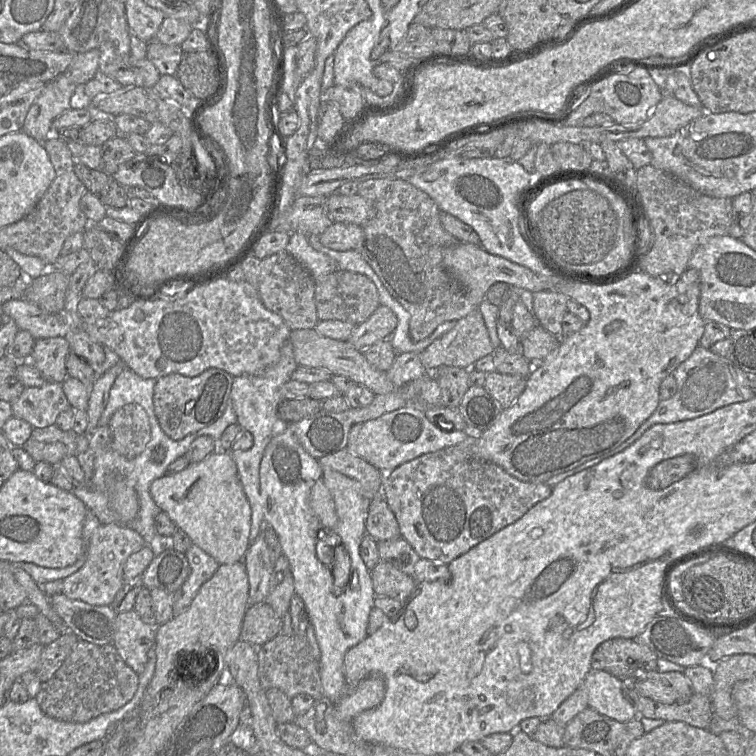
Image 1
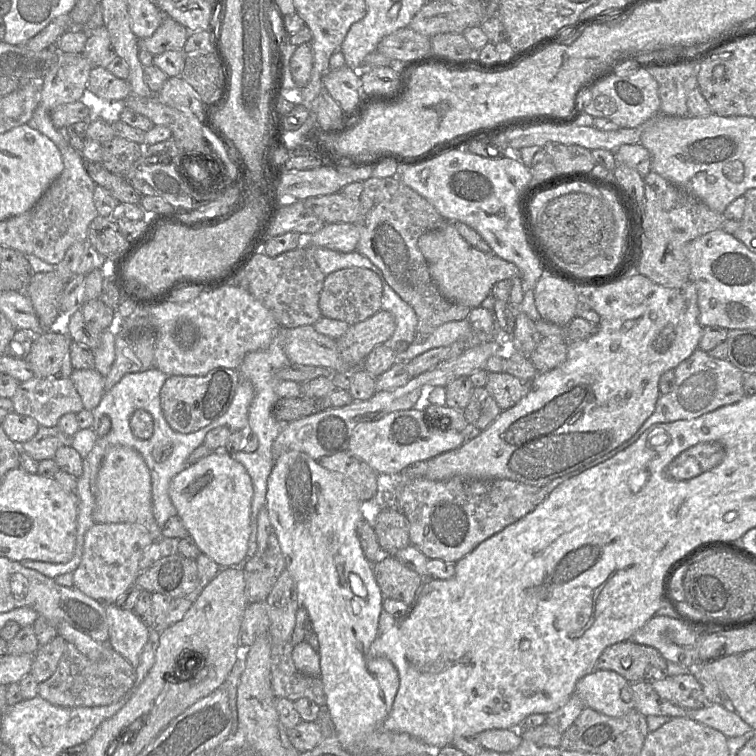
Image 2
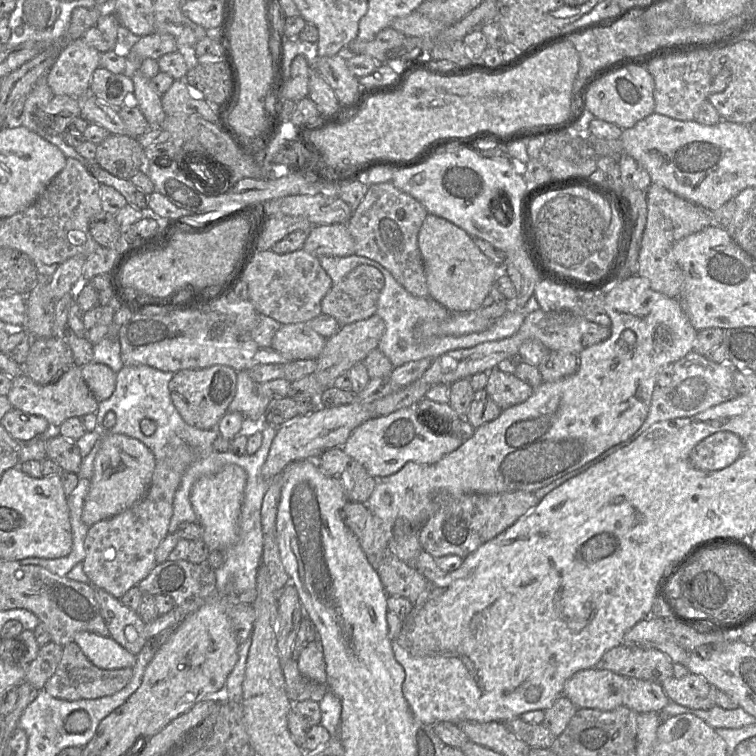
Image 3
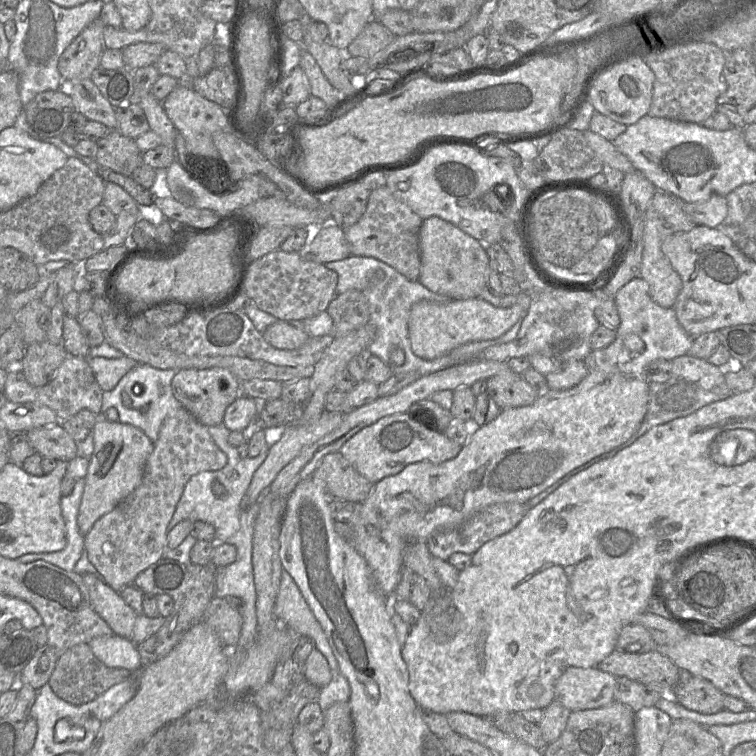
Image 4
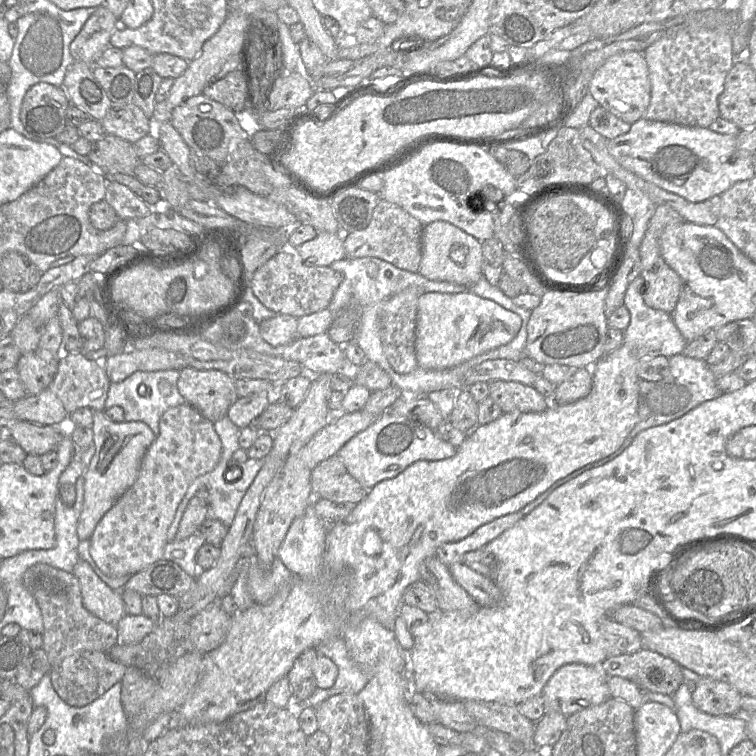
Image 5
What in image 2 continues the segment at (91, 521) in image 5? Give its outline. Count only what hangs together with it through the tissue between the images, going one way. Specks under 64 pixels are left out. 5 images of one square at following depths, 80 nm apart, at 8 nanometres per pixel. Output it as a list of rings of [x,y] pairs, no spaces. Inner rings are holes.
[[[113,446],[106,452],[96,481],[92,518],[98,523],[136,523],[145,526],[153,540],[163,536],[152,512],[151,474],[140,453],[130,447]]]

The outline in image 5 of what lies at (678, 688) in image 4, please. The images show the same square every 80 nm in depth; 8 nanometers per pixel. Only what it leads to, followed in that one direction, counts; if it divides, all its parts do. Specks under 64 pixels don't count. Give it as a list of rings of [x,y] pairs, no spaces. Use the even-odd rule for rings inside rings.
[[[701,678],[692,692],[694,705],[713,716],[737,714],[741,699],[741,693],[730,684],[711,678]]]

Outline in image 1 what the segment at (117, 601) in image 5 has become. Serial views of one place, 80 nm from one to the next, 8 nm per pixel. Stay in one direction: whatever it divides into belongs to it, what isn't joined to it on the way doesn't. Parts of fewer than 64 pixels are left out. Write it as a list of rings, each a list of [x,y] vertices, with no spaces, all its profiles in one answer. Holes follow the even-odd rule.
[[[134,609],[117,614],[112,644],[123,661],[138,675],[145,668],[155,636],[156,625],[142,620]]]

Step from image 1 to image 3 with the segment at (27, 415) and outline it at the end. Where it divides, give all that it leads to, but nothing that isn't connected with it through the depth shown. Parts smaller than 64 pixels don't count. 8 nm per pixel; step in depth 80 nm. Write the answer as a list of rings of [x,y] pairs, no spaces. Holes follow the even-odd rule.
[[[73,365],[58,380],[41,385],[25,374],[13,378],[12,387],[6,396],[13,408],[25,413],[44,417],[52,429],[58,429],[64,420],[95,413],[98,401],[87,386],[79,366]]]

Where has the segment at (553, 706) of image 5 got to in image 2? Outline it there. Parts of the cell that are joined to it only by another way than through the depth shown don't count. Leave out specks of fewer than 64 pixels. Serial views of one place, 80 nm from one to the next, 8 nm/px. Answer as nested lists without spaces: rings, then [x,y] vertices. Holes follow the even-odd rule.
[[[595,670],[579,680],[575,694],[591,708],[610,717],[622,717],[634,709],[631,684],[612,670]]]

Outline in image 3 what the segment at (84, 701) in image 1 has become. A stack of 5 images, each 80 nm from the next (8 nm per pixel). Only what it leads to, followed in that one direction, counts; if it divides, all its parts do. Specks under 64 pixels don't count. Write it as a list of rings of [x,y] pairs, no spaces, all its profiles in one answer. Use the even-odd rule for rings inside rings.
[[[74,642],[63,647],[62,656],[44,690],[51,696],[67,701],[96,699],[112,695],[123,689],[133,676],[133,668],[101,669],[95,666]]]

